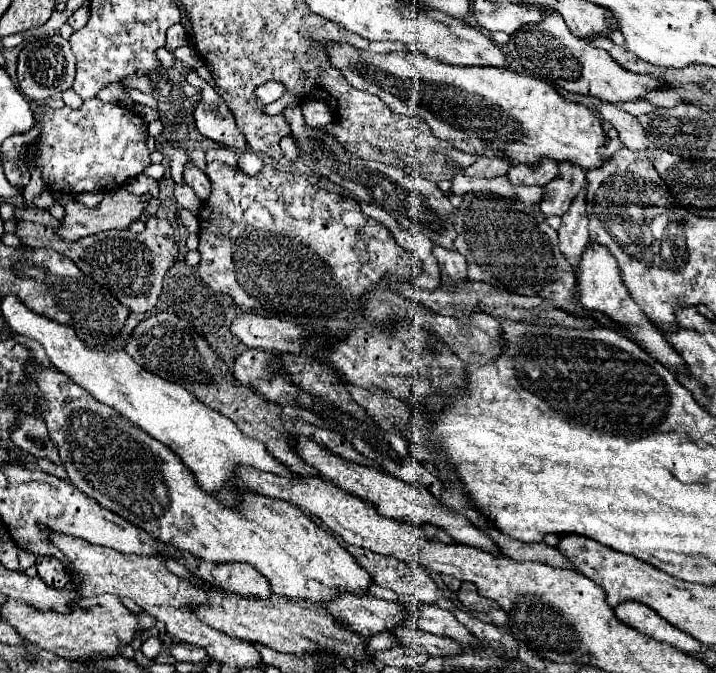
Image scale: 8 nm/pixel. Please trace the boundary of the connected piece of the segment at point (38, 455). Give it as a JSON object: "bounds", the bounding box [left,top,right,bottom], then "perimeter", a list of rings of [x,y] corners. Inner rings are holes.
{"bounds":[10,415,62,465],"perimeter":[[[30,415],[18,417],[18,429],[10,435],[10,439],[26,455],[32,455],[34,459],[48,459],[54,465],[62,465],[62,459],[58,457],[58,447],[48,437],[48,429],[44,421]]]}

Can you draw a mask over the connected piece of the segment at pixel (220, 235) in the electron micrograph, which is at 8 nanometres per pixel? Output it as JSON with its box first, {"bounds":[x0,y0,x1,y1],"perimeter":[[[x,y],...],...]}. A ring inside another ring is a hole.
{"bounds":[198,161,422,323],"perimeter":[[[212,161],[206,165],[206,175],[212,181],[212,193],[204,201],[204,207],[198,215],[198,219],[200,219],[200,247],[198,247],[198,251],[202,255],[202,261],[198,265],[198,275],[214,291],[230,295],[234,299],[234,305],[244,309],[246,313],[258,313],[264,317],[282,317],[284,321],[294,321],[294,323],[318,323],[318,321],[332,321],[332,319],[348,319],[348,317],[358,313],[366,293],[372,291],[378,285],[378,281],[392,279],[392,277],[396,277],[396,279],[406,277],[406,281],[412,281],[414,277],[418,277],[422,273],[422,265],[410,253],[406,253],[402,247],[396,245],[396,241],[392,239],[392,235],[388,233],[388,229],[382,223],[364,215],[360,209],[360,203],[356,203],[354,199],[348,199],[344,195],[318,189],[300,173],[294,173],[290,169],[274,169],[272,165],[264,165],[262,171],[258,171],[254,177],[250,177],[244,171],[240,171],[238,167],[234,169],[234,167],[220,163],[220,161]]]}

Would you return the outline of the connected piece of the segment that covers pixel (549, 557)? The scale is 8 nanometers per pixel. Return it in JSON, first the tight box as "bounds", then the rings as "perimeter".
{"bounds":[490,533,576,571],"perimeter":[[[490,533],[496,543],[500,545],[502,553],[514,561],[540,561],[540,563],[548,563],[550,567],[556,569],[572,569],[576,571],[576,567],[554,547],[548,547],[546,543],[524,543],[512,537],[506,537],[504,533]]]}

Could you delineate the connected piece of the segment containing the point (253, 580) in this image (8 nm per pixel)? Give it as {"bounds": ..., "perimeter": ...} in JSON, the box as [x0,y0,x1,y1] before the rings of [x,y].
{"bounds":[212,563,270,599],"perimeter":[[[218,563],[212,569],[214,583],[228,593],[236,593],[242,597],[254,599],[270,599],[270,585],[268,581],[250,565],[232,565],[232,563]]]}

